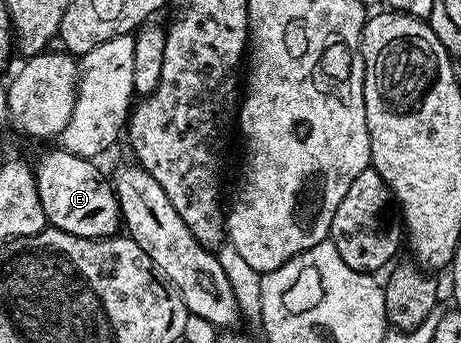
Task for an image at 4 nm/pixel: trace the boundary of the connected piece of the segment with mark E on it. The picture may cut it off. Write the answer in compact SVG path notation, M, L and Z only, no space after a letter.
M56 148L50 154L41 158L41 163L36 163L37 191L41 207L45 213L48 225L55 230L71 232L71 236L83 236L84 238L112 238L118 233L122 225L121 209L117 203L117 194L113 191L113 183L108 177L101 175L101 170L96 161L88 158L80 158L63 148Z

